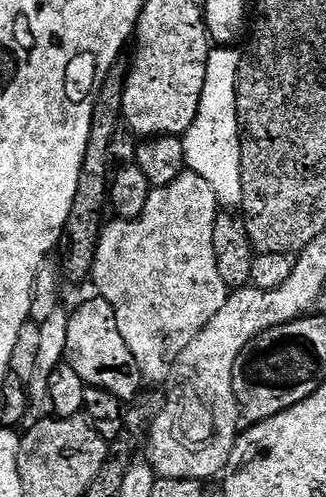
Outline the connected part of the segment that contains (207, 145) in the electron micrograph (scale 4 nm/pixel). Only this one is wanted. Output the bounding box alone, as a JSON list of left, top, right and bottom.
[183,45,243,209]

